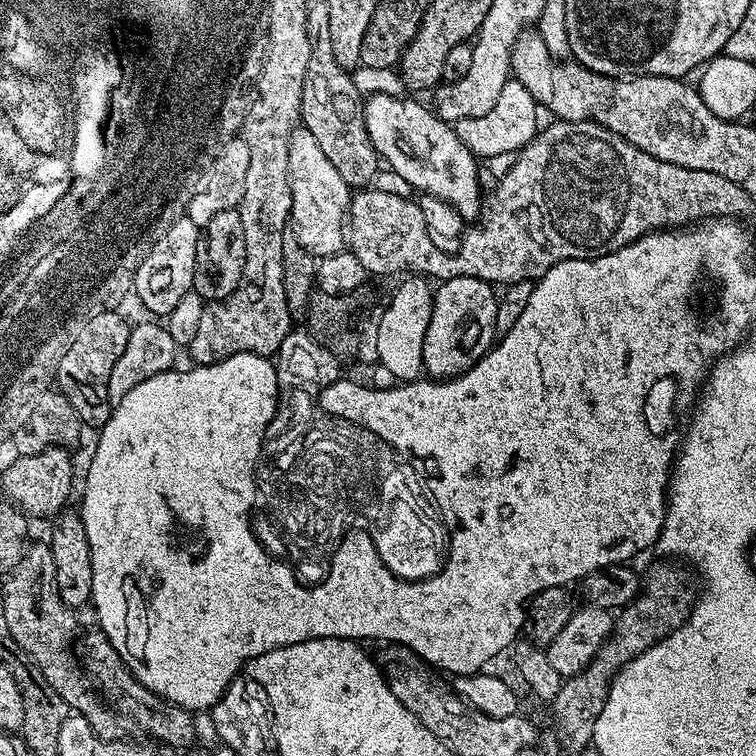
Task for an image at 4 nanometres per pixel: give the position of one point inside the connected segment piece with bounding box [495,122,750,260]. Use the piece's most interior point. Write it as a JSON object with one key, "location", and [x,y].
{"location":[590,193]}

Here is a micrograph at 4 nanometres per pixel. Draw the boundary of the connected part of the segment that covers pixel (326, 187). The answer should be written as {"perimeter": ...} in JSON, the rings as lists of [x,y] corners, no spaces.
{"perimeter":[[[300,126],[288,137],[288,185],[292,191],[291,231],[298,242],[314,258],[332,256],[346,244],[346,213],[350,203],[350,189],[330,166],[330,158],[318,146],[314,134]]]}

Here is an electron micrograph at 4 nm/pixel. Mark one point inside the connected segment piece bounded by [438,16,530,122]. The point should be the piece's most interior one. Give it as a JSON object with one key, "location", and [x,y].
{"location":[473,95]}

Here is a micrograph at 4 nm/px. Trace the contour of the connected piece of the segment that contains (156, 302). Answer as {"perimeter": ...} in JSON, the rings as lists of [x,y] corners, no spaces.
{"perimeter":[[[189,220],[174,221],[165,227],[164,233],[156,240],[156,245],[139,257],[137,266],[136,298],[139,307],[153,312],[153,317],[166,318],[174,306],[178,306],[182,294],[192,291],[196,243],[199,242],[201,229]]]}

